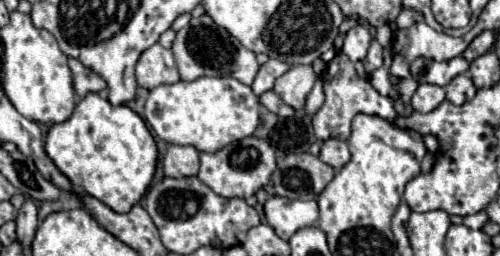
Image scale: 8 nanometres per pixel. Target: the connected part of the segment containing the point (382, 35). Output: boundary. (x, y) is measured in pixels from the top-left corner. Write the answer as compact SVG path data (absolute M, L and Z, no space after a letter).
M386 24L386 26L382 26L382 28L378 30L376 38L378 38L378 42L380 42L384 48L388 48L388 46L392 44L394 32L396 32L396 26L394 26L394 24Z

